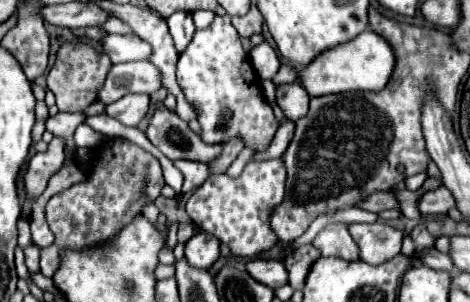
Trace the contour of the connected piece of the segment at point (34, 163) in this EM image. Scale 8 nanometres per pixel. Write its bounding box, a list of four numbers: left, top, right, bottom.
[24,137,66,195]

